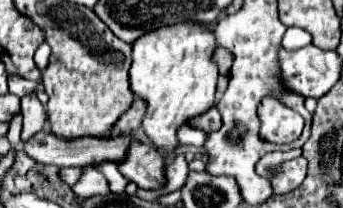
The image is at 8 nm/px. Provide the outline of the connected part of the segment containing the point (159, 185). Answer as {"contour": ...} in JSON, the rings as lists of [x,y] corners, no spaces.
{"contour":[[[149,141],[133,143],[127,157],[119,163],[119,169],[141,189],[157,191],[165,187],[165,159],[153,149],[153,145],[149,145]]]}

